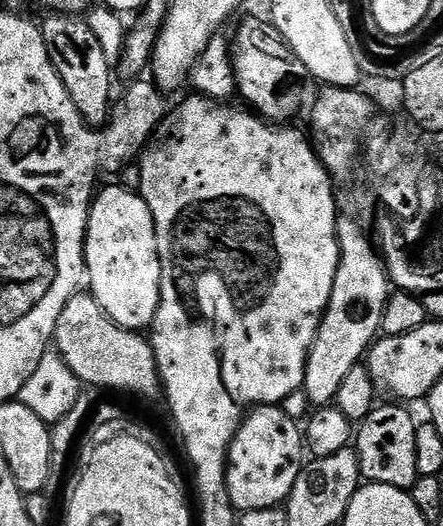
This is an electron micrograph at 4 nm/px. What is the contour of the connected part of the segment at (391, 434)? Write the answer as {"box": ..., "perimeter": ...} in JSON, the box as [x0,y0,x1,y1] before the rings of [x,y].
{"box":[355,404,419,491],"perimeter":[[[378,404],[373,414],[360,422],[355,433],[355,452],[357,461],[361,464],[362,478],[366,482],[409,491],[419,476],[415,463],[415,435],[418,422],[413,421],[404,404],[393,404],[397,405]]]}

